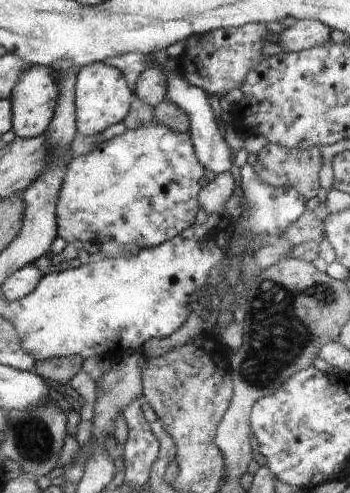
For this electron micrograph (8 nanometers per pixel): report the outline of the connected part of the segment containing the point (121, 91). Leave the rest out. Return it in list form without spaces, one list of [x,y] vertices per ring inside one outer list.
[[[94,62],[79,68],[75,87],[76,129],[80,136],[104,132],[110,125],[123,121],[135,96],[124,75],[116,67],[104,62]]]

